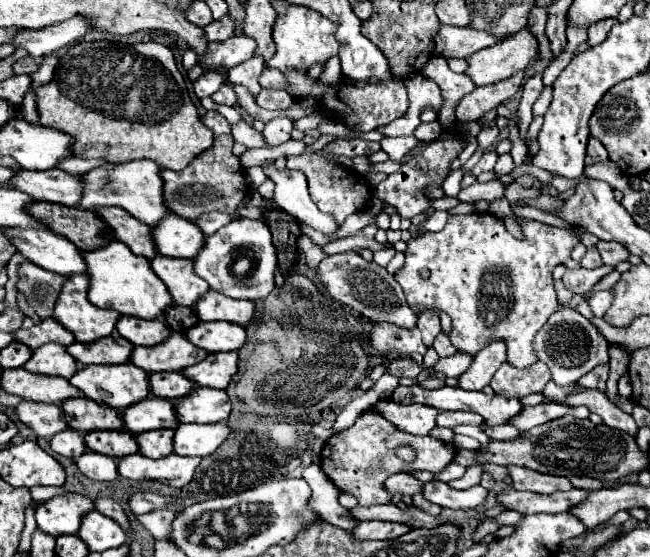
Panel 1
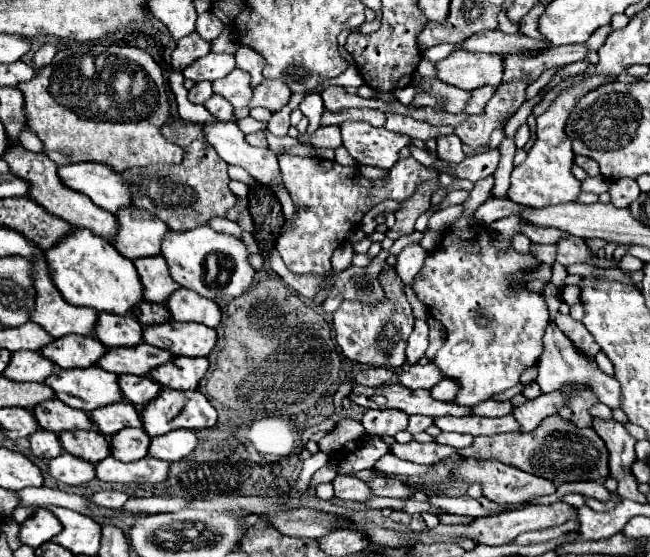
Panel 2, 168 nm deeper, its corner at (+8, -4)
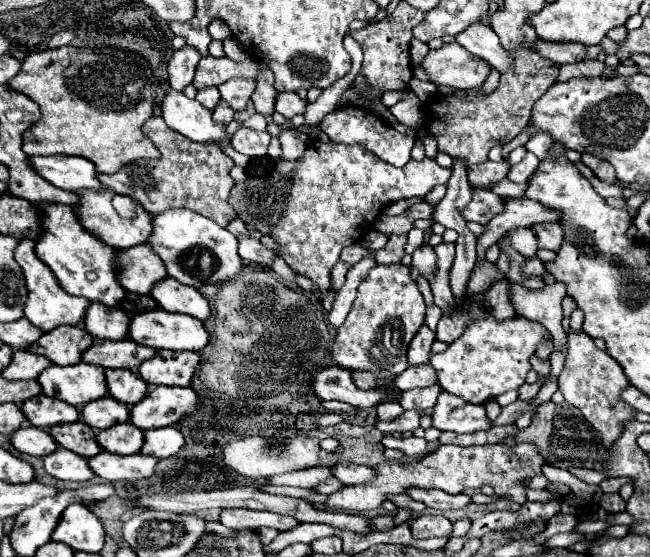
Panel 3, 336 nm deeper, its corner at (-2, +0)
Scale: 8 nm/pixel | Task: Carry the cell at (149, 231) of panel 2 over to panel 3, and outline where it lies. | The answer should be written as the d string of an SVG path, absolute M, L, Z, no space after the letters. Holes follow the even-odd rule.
M84 190L84 192L78 192L78 196L80 196L80 204L76 212L80 216L80 222L84 224L84 228L88 228L88 232L96 234L102 242L112 244L112 248L118 248L118 250L148 242L148 236L152 234L152 214L144 212L144 208L138 206L134 218L122 218L112 206L112 198L114 198L112 190L102 190L102 192Z

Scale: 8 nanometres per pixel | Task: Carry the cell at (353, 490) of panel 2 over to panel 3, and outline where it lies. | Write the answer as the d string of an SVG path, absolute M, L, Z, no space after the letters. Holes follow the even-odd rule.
M328 478L326 482L316 486L316 492L320 492L320 494L334 494L334 492L338 492L338 488L344 488L344 484L340 484L340 480L336 480L336 478Z

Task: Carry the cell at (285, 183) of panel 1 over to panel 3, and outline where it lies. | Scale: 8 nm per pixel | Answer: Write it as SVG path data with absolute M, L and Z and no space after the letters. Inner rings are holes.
M170 90L162 100L162 118L166 124L194 142L230 144L226 124L216 124L212 112L200 102L186 98L182 92Z

